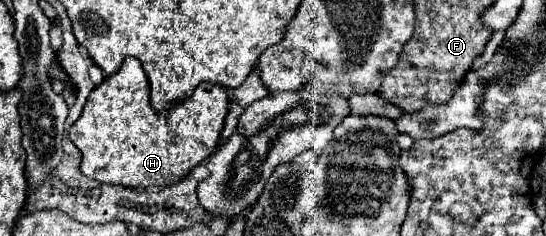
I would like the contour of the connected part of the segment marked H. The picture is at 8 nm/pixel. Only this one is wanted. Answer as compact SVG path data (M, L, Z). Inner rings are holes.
M127 57L121 69L109 75L99 87L95 87L81 111L81 117L71 125L69 137L81 151L81 173L97 179L101 183L113 183L123 187L167 187L183 177L207 159L219 145L219 135L225 123L225 115L229 113L229 97L227 89L213 83L201 83L197 91L189 97L189 101L177 105L177 109L169 111L155 111L149 105L149 81L141 63L133 57Z

